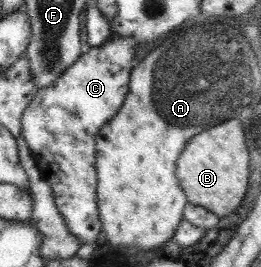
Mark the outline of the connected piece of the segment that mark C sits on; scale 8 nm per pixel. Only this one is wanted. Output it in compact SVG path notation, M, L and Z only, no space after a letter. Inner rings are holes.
M114 33L104 45L92 47L89 52L80 54L80 58L68 66L60 78L54 80L54 83L40 88L34 100L30 101L22 116L22 135L34 154L38 166L40 166L42 176L46 181L50 182L52 192L56 197L56 206L60 210L60 214L64 216L68 228L72 234L80 238L82 245L97 241L102 235L101 219L97 206L97 175L96 175L96 149L95 139L102 126L106 125L112 119L113 115L118 113L122 102L124 102L128 91L130 81L130 72L136 57L138 45L134 42L134 38L124 37ZM98 53L106 55L106 59L98 59ZM64 107L72 113L72 117L66 117L68 121L64 121L64 117L58 117L56 113L52 115L54 109Z

